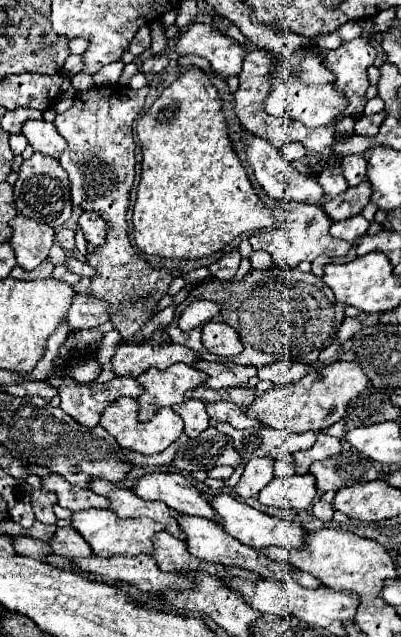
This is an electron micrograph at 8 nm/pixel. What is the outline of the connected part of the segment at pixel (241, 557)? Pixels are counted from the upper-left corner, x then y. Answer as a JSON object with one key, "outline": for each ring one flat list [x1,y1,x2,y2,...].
{"outline":[[180,515,178,521,180,521,182,531,186,533,188,551,192,551,194,557,200,557,200,559,212,561,212,563,220,563,220,565,236,565,236,567,248,569,248,571,258,573,258,575,268,577,268,579,294,579,294,581,298,581,300,585,310,587,310,589,322,587,322,585,320,585,320,579,316,579,314,575,304,573,304,571,298,571,298,569,294,569,294,567,288,565,288,563,280,563,280,561,272,561,272,559,264,557,260,551,256,551,256,549,252,549,252,547,248,547,248,545,242,545,238,539,232,539,232,537,230,537,218,523,214,523,214,521,208,521,208,519,202,519,202,517,188,517,188,515]]}

